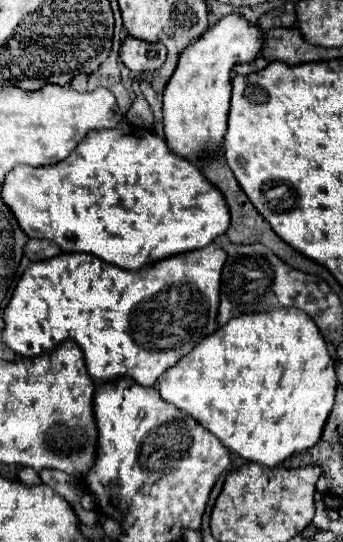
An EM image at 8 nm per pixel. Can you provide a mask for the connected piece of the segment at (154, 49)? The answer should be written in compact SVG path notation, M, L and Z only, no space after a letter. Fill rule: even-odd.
M126 36L120 48L120 58L126 64L126 68L134 72L150 72L164 64L166 60L166 48L164 44L152 44L138 40L134 36Z

